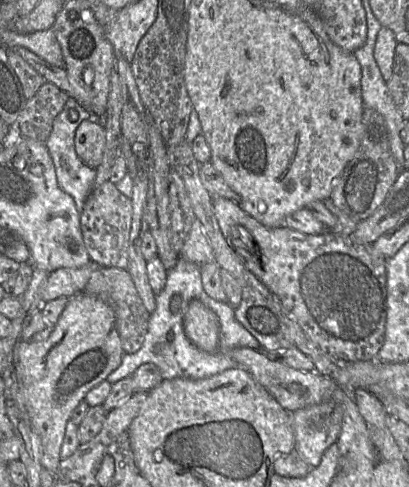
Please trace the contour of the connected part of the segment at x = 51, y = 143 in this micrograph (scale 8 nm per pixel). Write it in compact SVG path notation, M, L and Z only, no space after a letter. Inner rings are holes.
M70 97L65 104L64 110L54 119L52 131L46 141L46 146L54 165L57 183L65 193L72 197L79 213L82 211L87 196L93 189L96 171L94 168L85 165L77 156L74 137L78 126L91 116L91 113L85 110L76 99ZM71 108L76 109L78 112L78 118L75 121L69 119L69 109Z

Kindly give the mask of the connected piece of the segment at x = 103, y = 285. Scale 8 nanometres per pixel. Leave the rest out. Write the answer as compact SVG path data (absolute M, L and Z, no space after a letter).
M100 267L92 273L83 292L97 297L112 308L124 353L132 354L138 351L145 339L151 314L138 295L130 273L119 267Z

